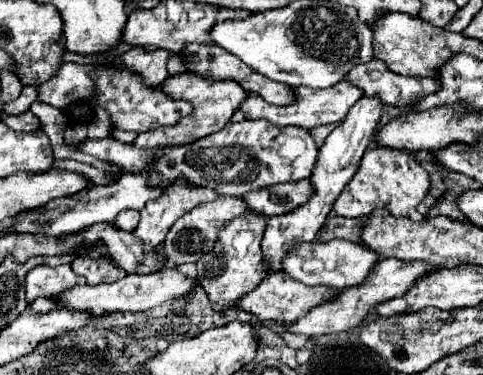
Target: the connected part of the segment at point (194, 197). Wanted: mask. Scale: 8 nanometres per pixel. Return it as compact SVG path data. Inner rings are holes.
M185 178L175 180L163 196L153 200L151 204L145 204L141 210L139 226L135 228L135 236L141 240L143 250L151 252L155 246L163 242L163 236L167 234L167 228L183 216L183 212L189 212L197 204L215 200L217 192L211 188L189 184Z

